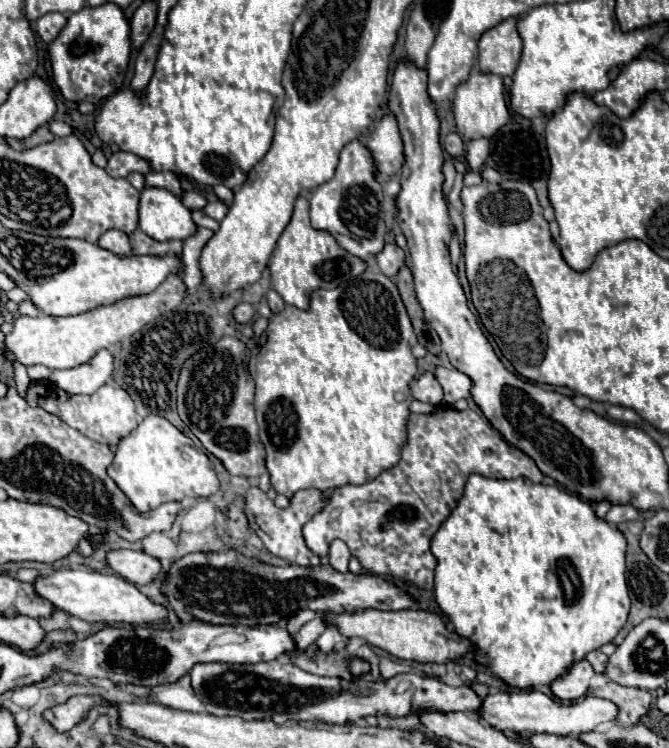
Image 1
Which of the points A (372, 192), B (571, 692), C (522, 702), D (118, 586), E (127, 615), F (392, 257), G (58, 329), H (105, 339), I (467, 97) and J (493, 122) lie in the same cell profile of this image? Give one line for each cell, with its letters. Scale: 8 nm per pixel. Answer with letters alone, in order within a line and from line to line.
A
B
C
D E
F
G H
I J

